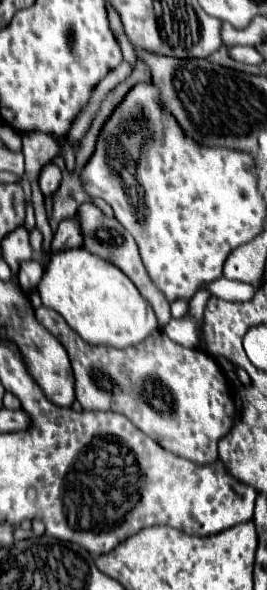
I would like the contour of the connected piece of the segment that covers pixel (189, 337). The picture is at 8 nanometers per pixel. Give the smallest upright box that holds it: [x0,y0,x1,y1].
[164,289,210,347]

